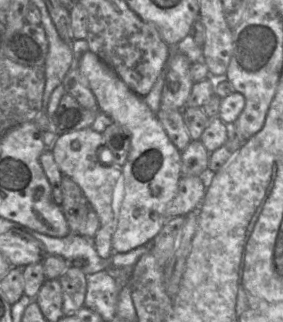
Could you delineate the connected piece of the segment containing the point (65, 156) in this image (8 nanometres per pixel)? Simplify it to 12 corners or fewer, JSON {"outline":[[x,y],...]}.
{"outline":[[102,133],[58,135],[53,156],[99,218],[93,238],[110,260],[118,218],[112,209],[122,166],[103,165]]}

